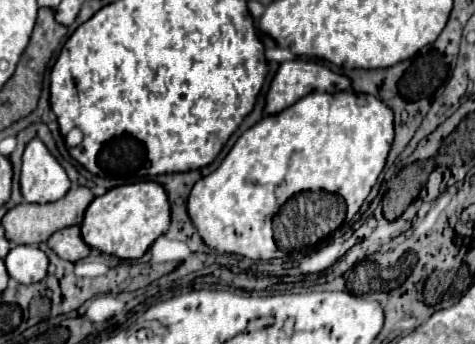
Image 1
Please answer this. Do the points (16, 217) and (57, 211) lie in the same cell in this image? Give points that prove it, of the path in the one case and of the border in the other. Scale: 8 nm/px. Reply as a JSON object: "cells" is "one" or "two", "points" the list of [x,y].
{"cells":"one","points":[[37,214]]}

